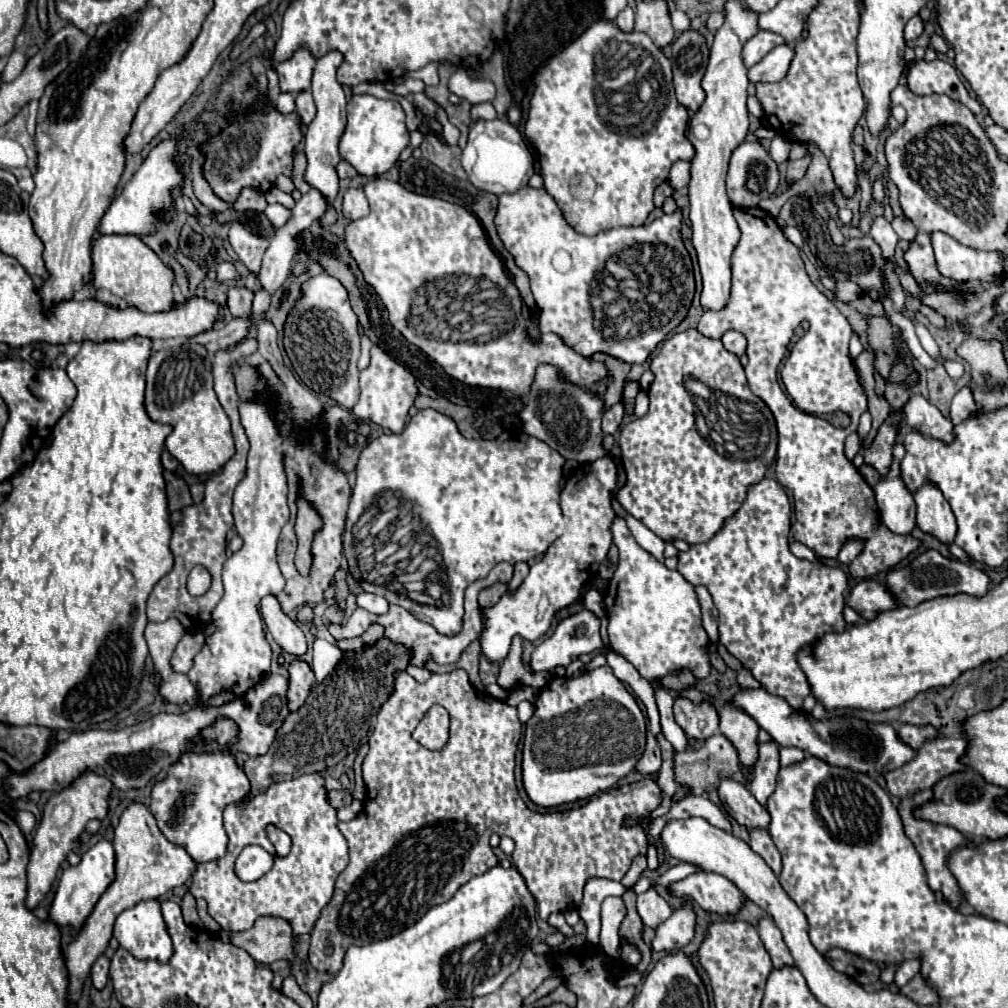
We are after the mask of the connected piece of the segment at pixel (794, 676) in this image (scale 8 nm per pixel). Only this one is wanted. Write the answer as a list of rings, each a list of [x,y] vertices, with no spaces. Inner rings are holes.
[[[762,479],[758,485],[752,485],[748,489],[748,495],[740,507],[740,511],[728,519],[722,527],[720,533],[716,533],[708,543],[700,543],[700,545],[692,545],[688,553],[680,553],[676,551],[674,545],[666,545],[664,549],[664,557],[674,557],[678,555],[678,571],[684,575],[684,579],[688,579],[692,585],[704,585],[712,599],[714,599],[714,605],[718,609],[718,633],[720,633],[720,643],[736,657],[740,659],[740,663],[772,693],[772,695],[778,695],[778,697],[784,697],[794,709],[800,709],[802,707],[802,701],[806,695],[812,693],[810,689],[810,683],[804,675],[804,671],[800,669],[798,665],[798,651],[804,649],[804,647],[812,647],[812,643],[816,643],[816,639],[822,639],[826,633],[836,633],[836,631],[844,631],[846,629],[846,623],[842,619],[842,609],[846,605],[846,591],[848,591],[848,577],[846,573],[840,569],[840,567],[828,567],[826,563],[822,561],[804,561],[804,559],[798,559],[790,547],[788,547],[788,529],[790,529],[790,515],[792,515],[792,509],[790,509],[790,501],[788,501],[788,495],[784,493],[782,485],[776,481],[776,479]]]

